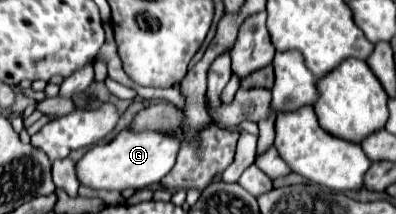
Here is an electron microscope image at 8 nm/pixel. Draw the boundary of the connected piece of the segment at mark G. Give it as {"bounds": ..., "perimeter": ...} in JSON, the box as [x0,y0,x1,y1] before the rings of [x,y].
{"bounds":[76,131,180,191],"perimeter":[[[120,131],[110,143],[102,143],[102,145],[94,145],[92,149],[88,149],[78,161],[76,161],[76,177],[80,185],[86,185],[90,189],[106,189],[106,191],[124,191],[128,187],[132,189],[144,189],[150,185],[160,183],[160,179],[174,167],[176,163],[176,155],[178,155],[180,143],[172,137],[166,137],[162,133],[156,131],[142,131],[142,133],[128,133],[128,131]]]}

